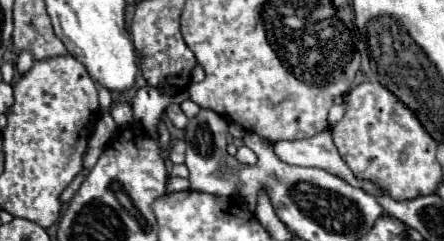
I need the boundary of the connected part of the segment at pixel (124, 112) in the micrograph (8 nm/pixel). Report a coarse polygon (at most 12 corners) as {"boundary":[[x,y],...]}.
{"boundary":[[113,102],[109,112],[117,126],[133,122],[133,110],[125,102]]}

